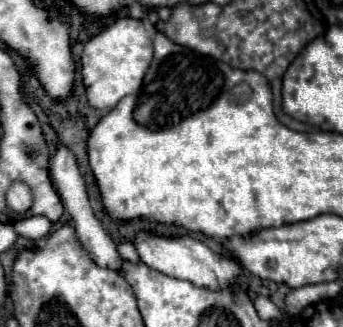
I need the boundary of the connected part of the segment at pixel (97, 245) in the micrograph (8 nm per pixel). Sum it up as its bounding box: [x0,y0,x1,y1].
[50,145,122,271]

